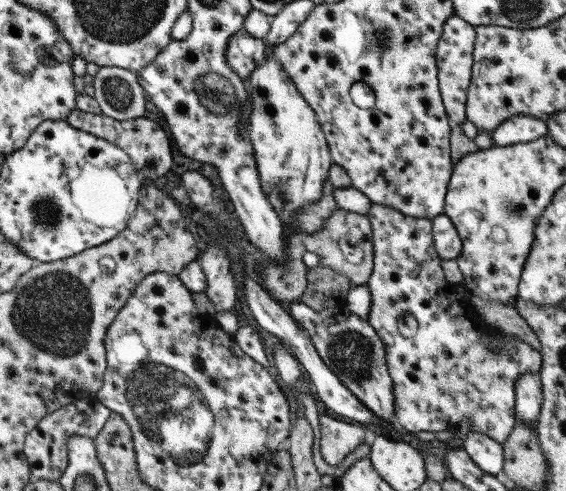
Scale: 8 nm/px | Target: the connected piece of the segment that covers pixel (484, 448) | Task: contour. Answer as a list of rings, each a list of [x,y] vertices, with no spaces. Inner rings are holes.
[[[470,432],[463,441],[463,449],[487,473],[498,475],[505,469],[503,444],[482,433]]]

